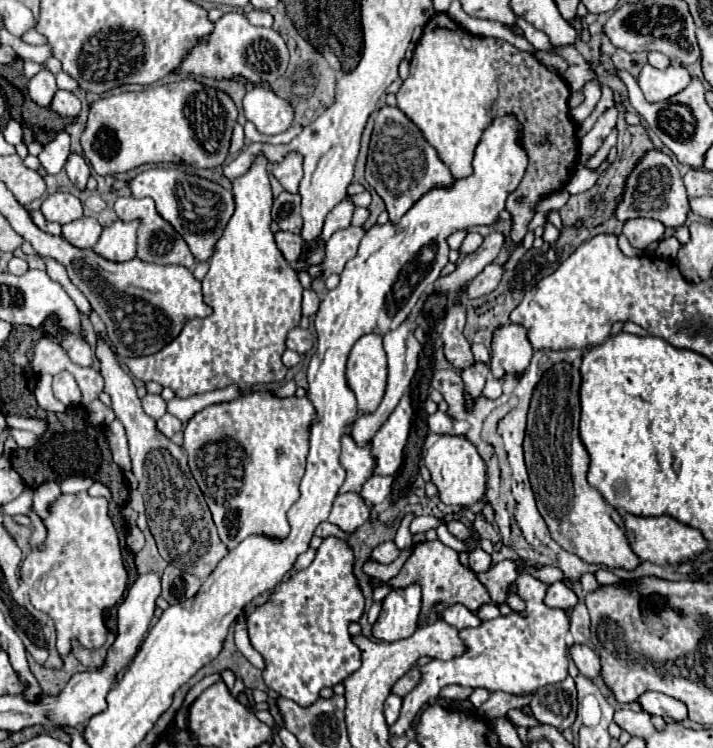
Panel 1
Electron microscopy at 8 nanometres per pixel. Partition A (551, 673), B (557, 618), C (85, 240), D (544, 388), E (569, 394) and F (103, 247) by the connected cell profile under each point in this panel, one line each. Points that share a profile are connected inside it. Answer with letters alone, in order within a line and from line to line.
A B
C
D E
F

